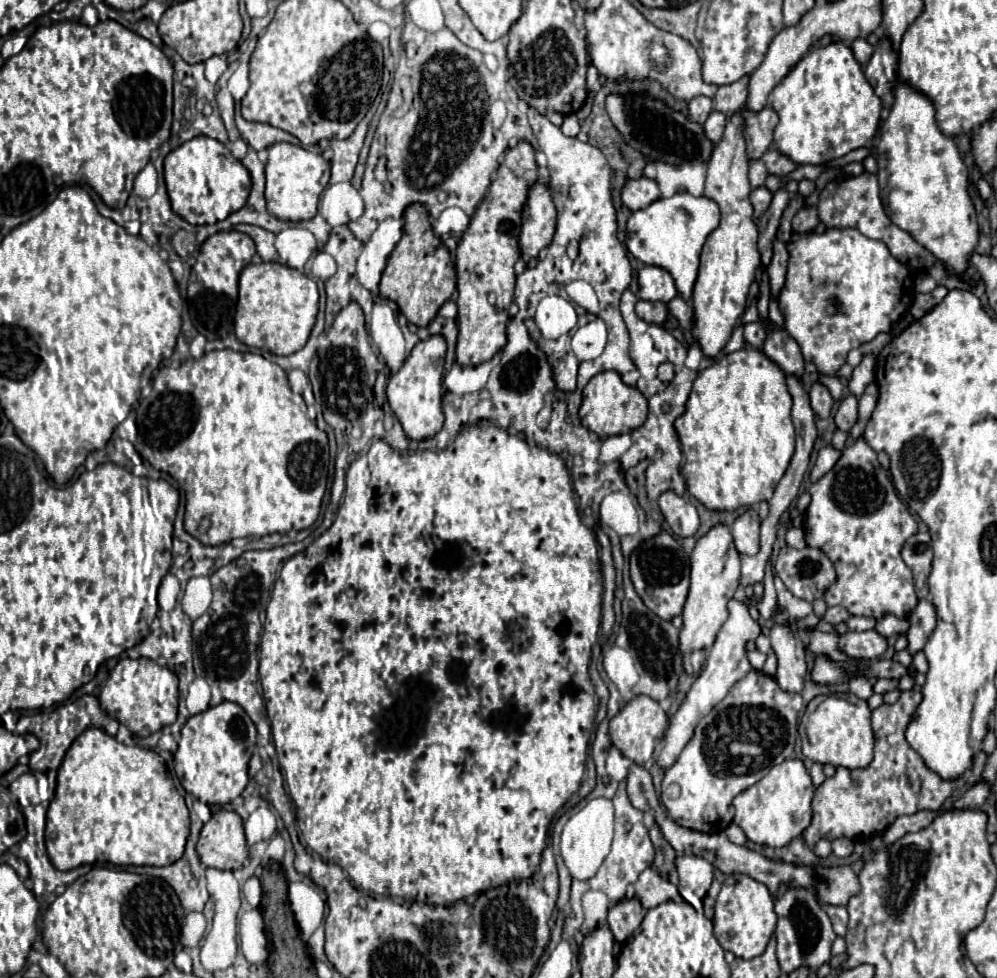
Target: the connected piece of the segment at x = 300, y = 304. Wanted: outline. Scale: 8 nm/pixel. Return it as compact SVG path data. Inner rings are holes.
M262 262L258 266L250 264L242 270L238 288L240 288L240 296L238 296L238 304L236 304L238 308L236 308L236 316L234 316L234 332L242 344L246 344L250 348L266 350L276 356L288 356L288 354L294 354L304 348L304 344L308 342L308 336L316 324L316 314L318 314L318 286L314 280L310 280L306 274L302 274L294 268L288 268L284 264Z

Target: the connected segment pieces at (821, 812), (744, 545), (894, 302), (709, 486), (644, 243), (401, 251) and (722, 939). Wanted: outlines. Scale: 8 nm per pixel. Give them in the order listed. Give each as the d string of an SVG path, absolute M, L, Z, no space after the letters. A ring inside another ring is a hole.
M906 690L900 694L896 704L882 704L872 712L871 725L876 738L874 760L864 770L846 770L836 768L832 778L826 778L812 800L814 818L812 824L804 830L806 844L812 848L822 836L828 840L846 836L846 838L870 838L886 830L898 816L916 814L918 810L938 810L946 798L952 796L956 788L954 782L944 782L938 774L928 770L922 758L908 746L904 730L920 704L922 694Z
M756 510L744 512L734 524L732 524L732 536L734 546L740 554L754 556L758 552L758 534L760 534L760 518Z
M828 228L824 234L792 234L788 242L788 274L778 306L784 314L788 334L800 344L806 362L814 362L820 374L834 376L846 362L852 348L872 342L880 332L890 332L892 324L910 308L912 274L902 266L880 240L870 240L854 228Z
M736 350L708 366L694 380L686 410L676 418L680 436L688 492L712 512L734 512L762 500L770 500L780 476L784 476L794 456L794 424L790 418L792 398L788 394L784 372L760 350Z
M676 192L672 196L672 202L666 200L666 206L654 204L652 208L638 210L628 220L628 240L626 246L630 254L646 264L660 266L668 270L678 286L678 292L688 302L692 298L692 288L698 276L698 264L700 264L700 252L708 238L708 234L718 226L720 222L720 208L706 196L692 196L688 192ZM658 210L658 220L654 220L652 212ZM650 224L658 224L658 230L650 232Z
M410 204L404 210L404 234L392 250L380 280L380 296L394 300L410 324L426 328L438 314L440 306L456 290L456 268L450 250L432 232L430 214L422 204Z
M732 874L724 880L722 890L716 898L716 914L714 914L714 936L724 950L734 952L738 958L750 960L764 952L770 936L776 928L776 914L774 914L774 898L770 896L768 888L750 876Z

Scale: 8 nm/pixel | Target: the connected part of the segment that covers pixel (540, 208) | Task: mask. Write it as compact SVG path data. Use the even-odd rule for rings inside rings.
M534 182L528 190L528 200L522 210L522 234L520 252L524 260L536 258L554 236L556 206L552 204L552 188L548 184Z

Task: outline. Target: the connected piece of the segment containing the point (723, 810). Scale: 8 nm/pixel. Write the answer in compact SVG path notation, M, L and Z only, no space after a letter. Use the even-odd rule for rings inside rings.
M750 670L740 678L728 696L700 720L694 738L682 750L678 762L664 772L660 800L668 816L690 830L724 832L732 822L732 800L756 784L772 766L782 764L794 756L798 714L802 710L802 696L798 692L782 690L772 676ZM732 742L758 744L762 754L748 754L746 750L730 750ZM738 766L748 766L746 774L738 774Z

